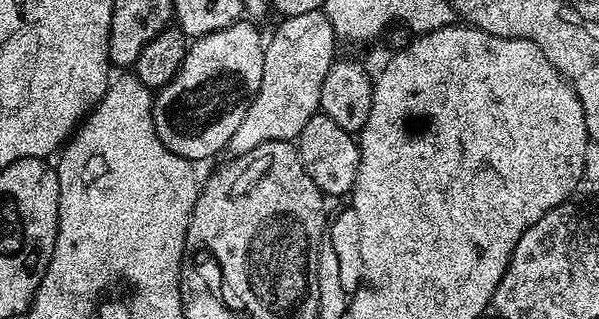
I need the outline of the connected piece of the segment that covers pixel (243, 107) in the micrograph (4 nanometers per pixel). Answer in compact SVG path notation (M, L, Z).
M245 19L233 25L215 30L196 38L185 52L179 71L162 89L156 90L153 99L153 122L159 139L175 155L186 157L189 161L200 163L208 157L216 155L220 149L228 146L231 135L243 123L243 115L247 115L247 107L251 107L253 97L259 91L259 83L263 79L263 59L266 42L261 41L261 33Z

